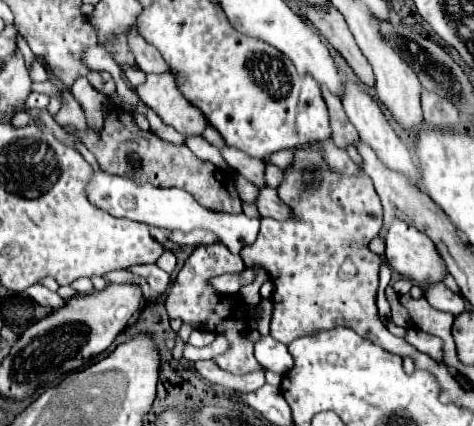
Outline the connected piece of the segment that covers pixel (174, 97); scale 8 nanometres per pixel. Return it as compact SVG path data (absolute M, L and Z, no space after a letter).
M147 74L147 82L137 88L139 98L157 116L185 136L203 136L207 120L177 88L171 74Z

